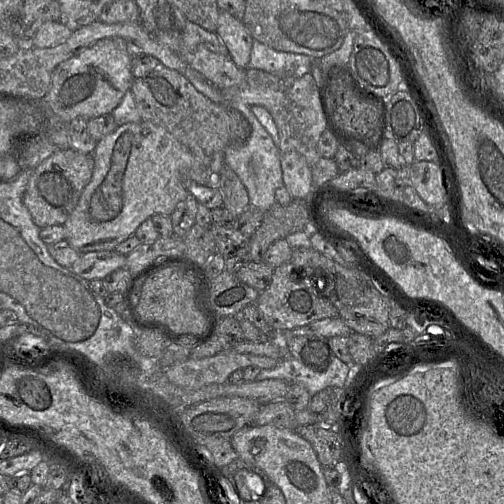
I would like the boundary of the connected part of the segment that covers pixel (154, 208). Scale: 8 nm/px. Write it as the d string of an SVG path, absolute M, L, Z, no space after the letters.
M148 121L126 123L107 134L93 151L94 170L90 182L85 186L78 203L63 224L65 240L80 254L94 251L112 251L121 242L135 234L143 221L154 214L170 216L176 206L190 196L185 181L200 185L216 185L216 174L201 165L191 152L164 127Z

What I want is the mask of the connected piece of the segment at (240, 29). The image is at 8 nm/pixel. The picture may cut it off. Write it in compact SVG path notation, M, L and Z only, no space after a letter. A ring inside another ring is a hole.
M219 9L218 26L215 33L229 50L234 63L246 70L254 39L242 21Z

